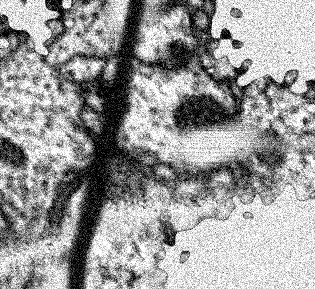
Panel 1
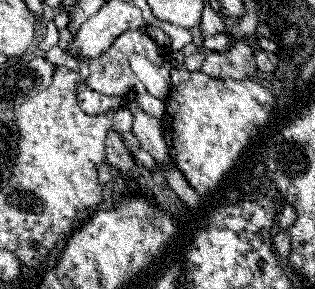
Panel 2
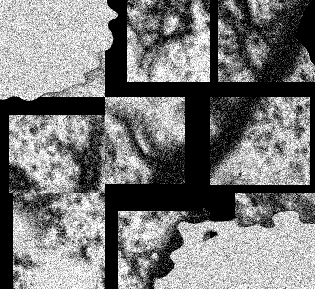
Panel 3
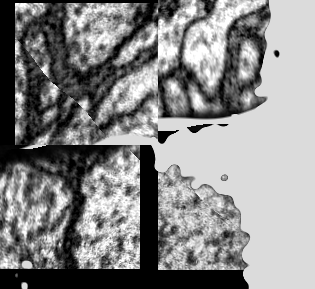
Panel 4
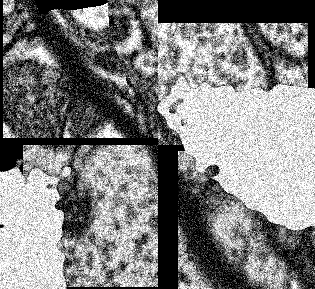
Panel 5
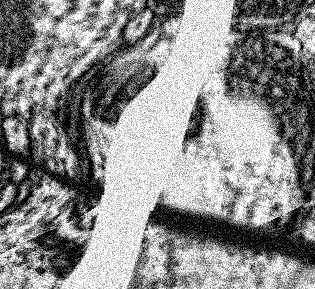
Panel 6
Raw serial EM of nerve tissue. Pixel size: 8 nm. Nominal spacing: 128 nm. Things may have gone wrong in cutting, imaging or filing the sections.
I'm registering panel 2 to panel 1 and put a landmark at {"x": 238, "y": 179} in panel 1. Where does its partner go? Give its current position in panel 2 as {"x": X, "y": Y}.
{"x": 259, "y": 189}

